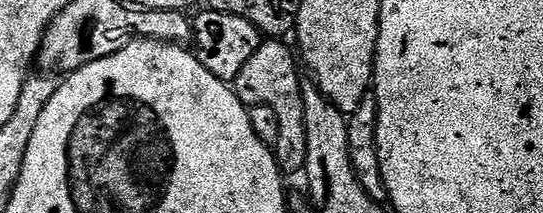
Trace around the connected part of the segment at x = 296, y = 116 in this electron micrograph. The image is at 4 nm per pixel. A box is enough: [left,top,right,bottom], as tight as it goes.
[232,37,308,173]

